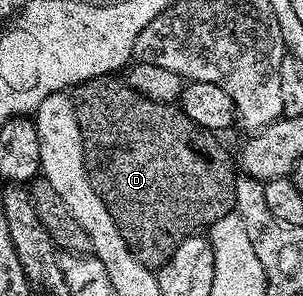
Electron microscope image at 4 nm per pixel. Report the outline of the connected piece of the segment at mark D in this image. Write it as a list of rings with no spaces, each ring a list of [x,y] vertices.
[[[100,77],[80,83],[78,87],[74,88],[73,98],[77,113],[77,125],[81,125],[83,156],[85,157],[85,169],[89,181],[101,197],[105,209],[109,209],[109,217],[113,217],[117,229],[121,229],[121,237],[125,237],[125,245],[129,245],[133,257],[137,257],[137,261],[141,261],[141,265],[152,269],[163,267],[165,261],[169,261],[169,257],[173,257],[173,253],[177,253],[177,245],[181,245],[181,241],[185,241],[191,235],[200,234],[204,229],[209,229],[214,223],[221,221],[221,217],[235,211],[237,163],[232,152],[230,155],[223,148],[223,143],[219,140],[221,138],[216,132],[208,131],[201,125],[195,124],[178,106],[147,99],[141,93],[135,92],[128,83],[119,77]]]

